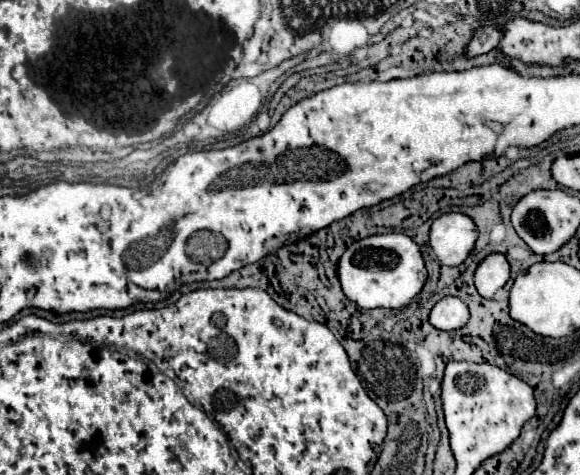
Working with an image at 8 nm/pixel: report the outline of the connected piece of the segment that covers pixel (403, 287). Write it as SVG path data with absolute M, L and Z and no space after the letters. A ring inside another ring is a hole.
M385 233L355 241L339 259L337 273L343 293L363 309L407 307L421 293L427 281L423 255L417 243L403 233Z

